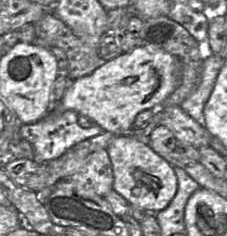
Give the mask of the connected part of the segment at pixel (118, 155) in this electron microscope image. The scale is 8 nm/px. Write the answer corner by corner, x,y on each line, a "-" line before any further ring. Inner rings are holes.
115,136
106,151
113,169
113,189
129,204
149,213
157,213
168,206
175,196
178,186
172,165
150,146
133,136

